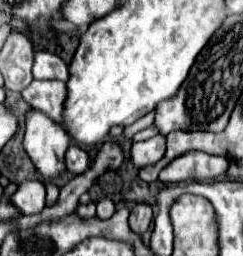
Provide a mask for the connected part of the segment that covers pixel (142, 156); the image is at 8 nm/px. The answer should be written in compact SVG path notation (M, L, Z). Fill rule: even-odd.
M161 134L131 146L131 158L137 168L159 162L163 158L163 154L165 154L165 136L161 136Z

